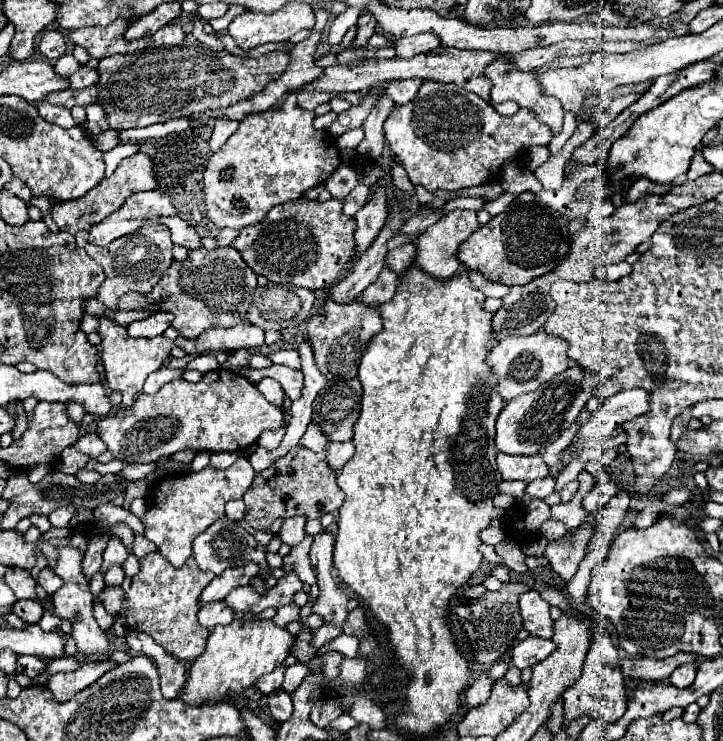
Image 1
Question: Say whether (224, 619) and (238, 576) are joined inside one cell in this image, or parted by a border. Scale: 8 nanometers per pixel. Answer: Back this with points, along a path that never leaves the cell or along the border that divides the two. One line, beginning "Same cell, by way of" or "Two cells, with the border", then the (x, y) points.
Two cells, with the border (201, 606), (207, 605), (209, 602), (212, 601), (225, 599)

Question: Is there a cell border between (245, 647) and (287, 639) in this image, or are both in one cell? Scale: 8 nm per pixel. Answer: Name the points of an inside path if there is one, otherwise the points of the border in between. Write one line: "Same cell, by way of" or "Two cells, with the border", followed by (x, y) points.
Same cell, by way of (256, 650)

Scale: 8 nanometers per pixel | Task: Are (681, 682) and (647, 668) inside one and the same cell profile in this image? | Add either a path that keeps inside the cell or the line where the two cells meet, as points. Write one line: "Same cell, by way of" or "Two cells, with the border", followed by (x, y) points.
Two cells, with the border (668, 681), (670, 675), (672, 675), (672, 673), (678, 667), (680, 667), (680, 665), (693, 662), (698, 663)

